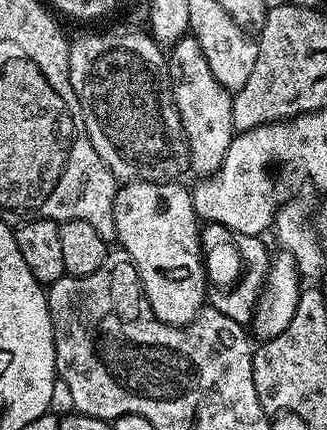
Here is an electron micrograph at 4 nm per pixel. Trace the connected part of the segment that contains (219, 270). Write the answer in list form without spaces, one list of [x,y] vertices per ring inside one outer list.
[[[208,223],[201,225],[200,239],[202,262],[206,266],[206,304],[232,318],[232,322],[249,325],[272,263],[272,252],[266,249],[265,239],[236,234],[228,226]]]

